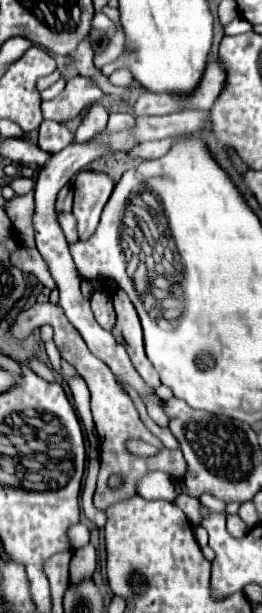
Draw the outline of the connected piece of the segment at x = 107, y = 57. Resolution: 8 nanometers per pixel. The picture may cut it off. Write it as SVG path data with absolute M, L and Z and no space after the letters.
M115 24L117 32L109 42L107 48L101 53L95 53L94 65L101 69L104 65L115 61L123 52L125 45L125 35L120 24Z

